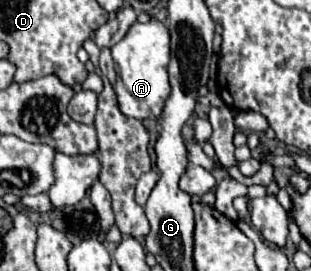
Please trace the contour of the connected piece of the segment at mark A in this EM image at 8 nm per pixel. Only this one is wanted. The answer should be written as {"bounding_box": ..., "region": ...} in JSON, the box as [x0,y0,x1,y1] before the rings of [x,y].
{"bounding_box":[112,19,170,119],"region":[[[150,19],[148,23],[134,23],[124,39],[112,47],[116,65],[116,97],[122,113],[134,119],[156,119],[162,113],[166,95],[170,95],[168,61],[170,61],[170,33],[164,23]]]}

